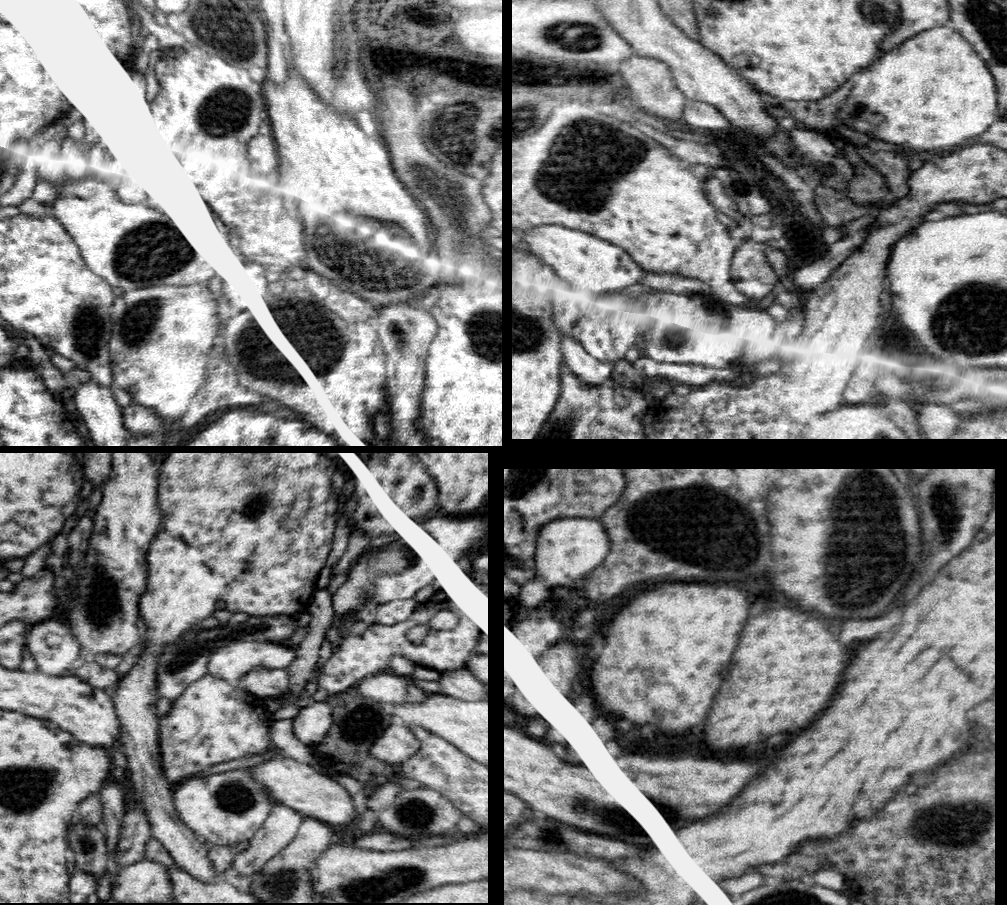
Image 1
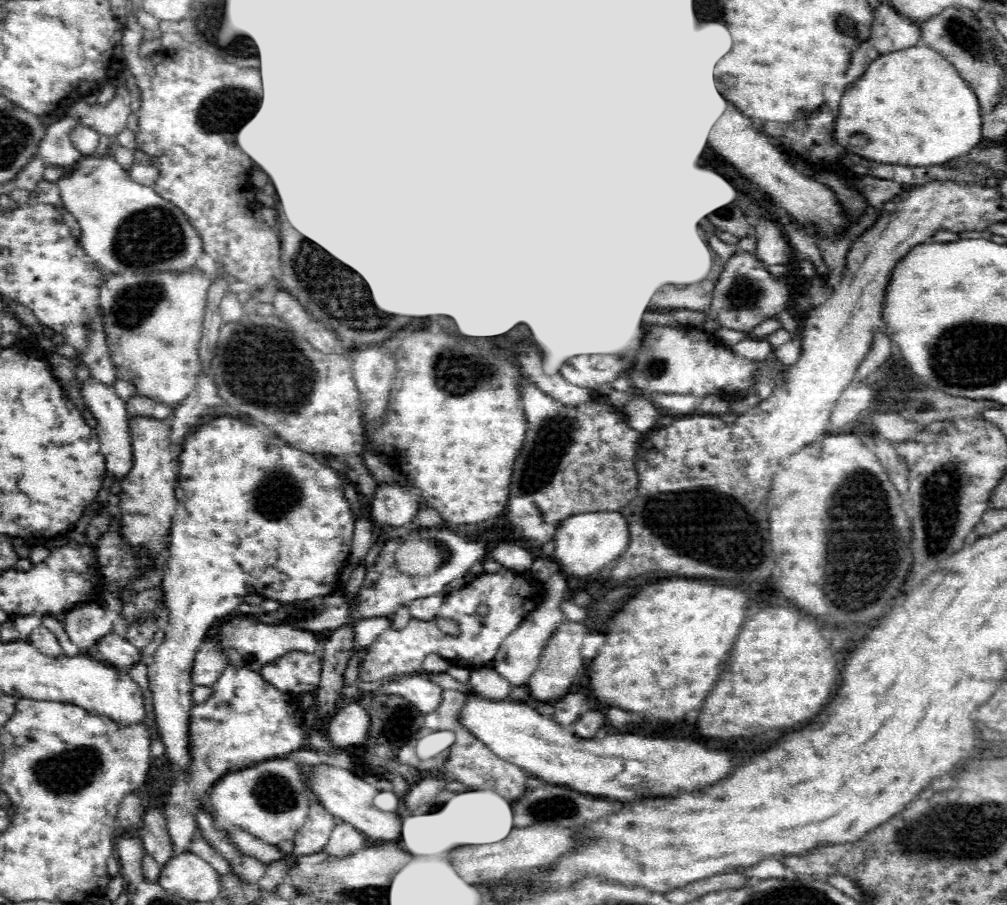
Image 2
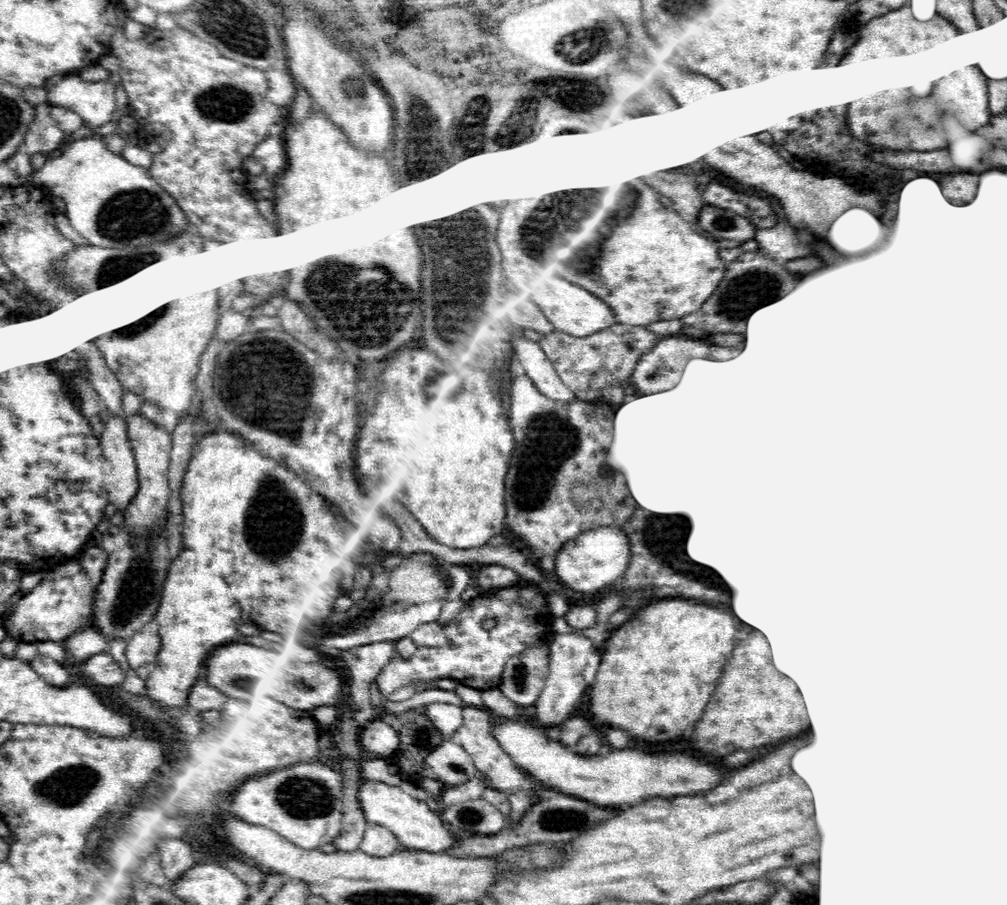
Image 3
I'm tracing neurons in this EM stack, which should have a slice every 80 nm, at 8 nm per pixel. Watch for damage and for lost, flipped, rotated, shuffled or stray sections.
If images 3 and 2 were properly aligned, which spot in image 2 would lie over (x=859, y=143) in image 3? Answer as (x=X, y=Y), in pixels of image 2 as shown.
(x=851, y=150)

